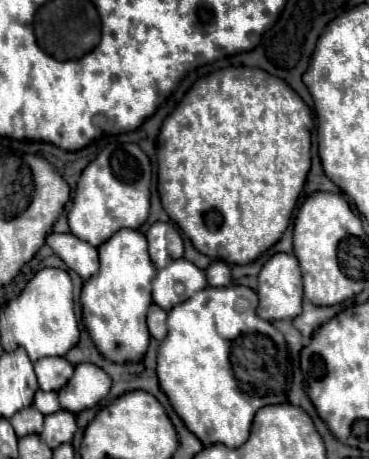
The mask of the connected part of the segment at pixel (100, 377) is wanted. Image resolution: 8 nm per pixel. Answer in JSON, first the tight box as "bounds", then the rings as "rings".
{"bounds":[59,363,111,413],"rings":[[[81,363],[75,367],[71,381],[59,389],[59,405],[71,413],[81,413],[95,407],[111,389],[111,377],[91,363]]]}

